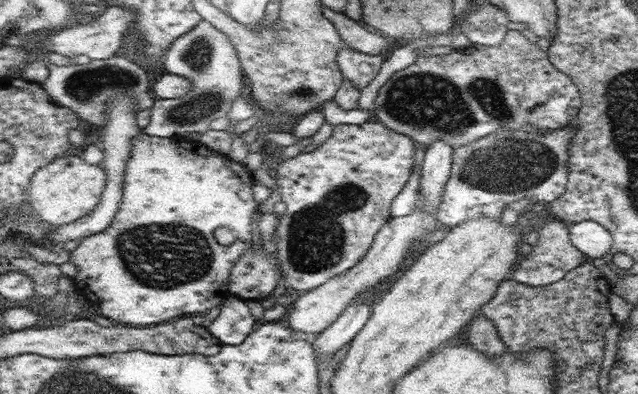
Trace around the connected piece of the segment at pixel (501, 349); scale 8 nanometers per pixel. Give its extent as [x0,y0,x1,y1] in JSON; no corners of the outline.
[465,314,507,359]

